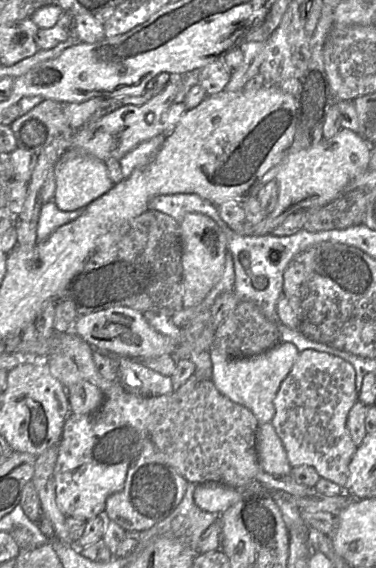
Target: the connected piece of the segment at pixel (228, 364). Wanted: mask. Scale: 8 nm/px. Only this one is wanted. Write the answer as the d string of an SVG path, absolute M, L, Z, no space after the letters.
M280 342L261 354L246 358L226 357L216 349L210 349L209 353L213 367L211 381L217 390L234 403L248 408L259 424L271 422L275 415L274 399L280 385L300 355L296 345Z

